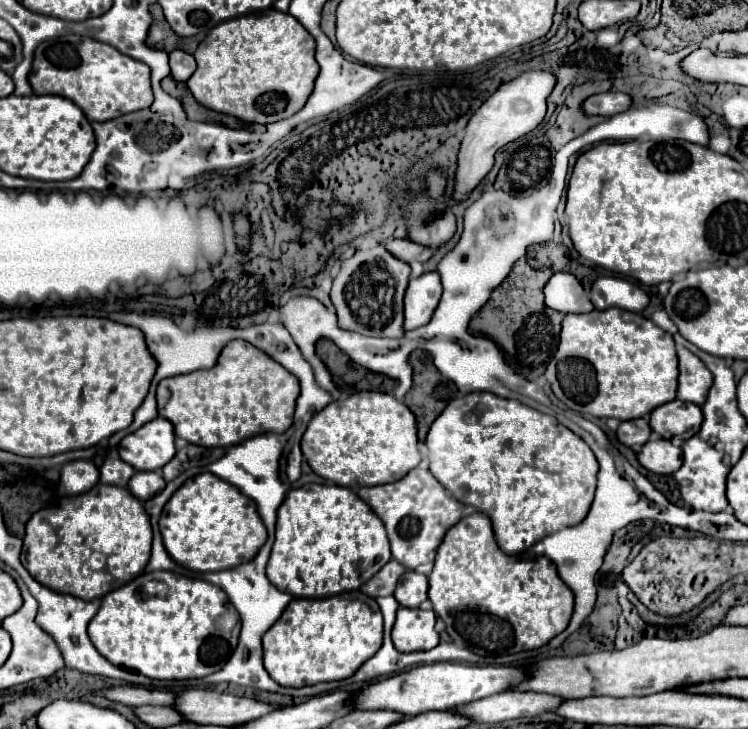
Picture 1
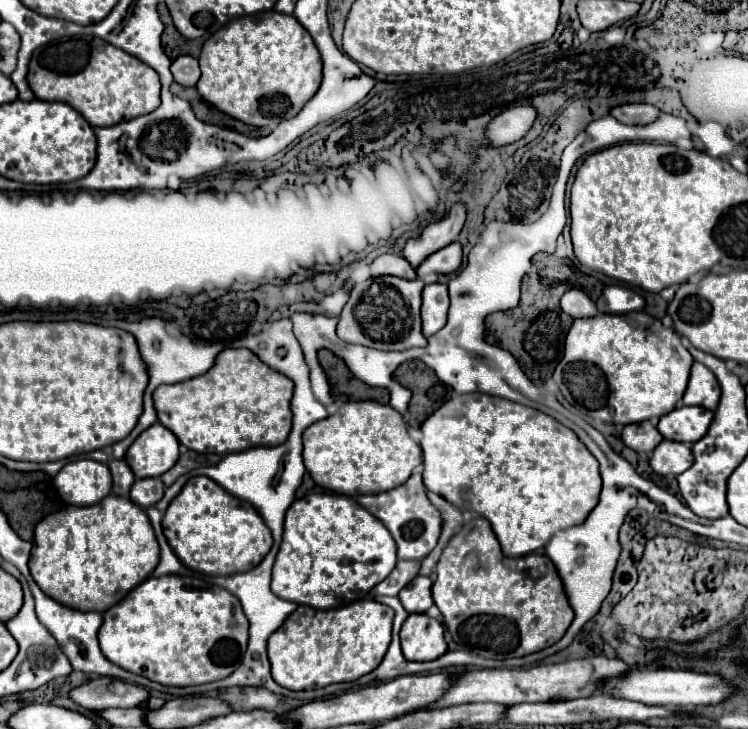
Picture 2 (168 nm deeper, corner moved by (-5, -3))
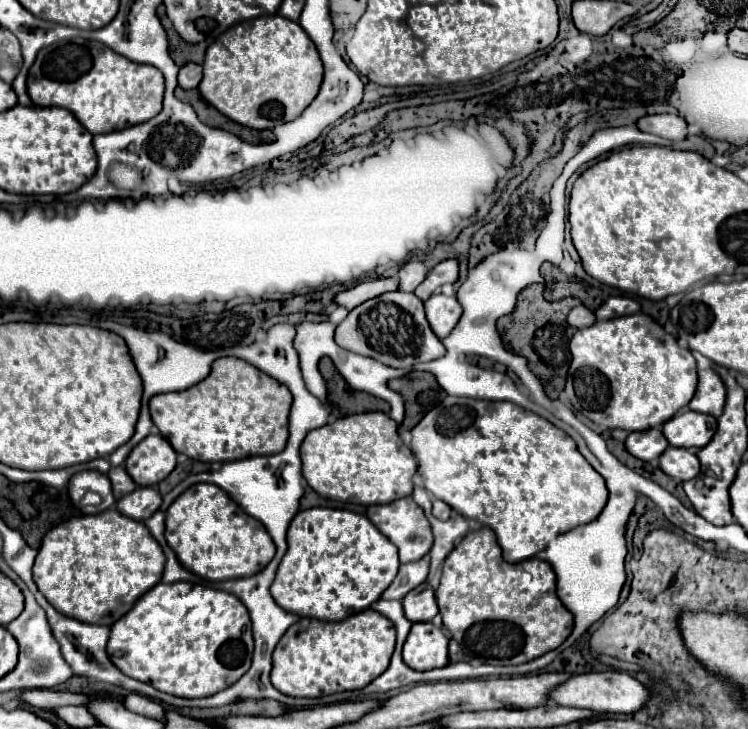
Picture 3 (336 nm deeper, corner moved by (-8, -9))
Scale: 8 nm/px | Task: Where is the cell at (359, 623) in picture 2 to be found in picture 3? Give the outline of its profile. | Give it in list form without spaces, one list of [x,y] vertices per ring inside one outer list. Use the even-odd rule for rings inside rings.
[[[366,609],[338,623],[300,619],[278,641],[272,661],[272,685],[290,697],[320,697],[366,687],[388,669],[396,631],[378,611]]]

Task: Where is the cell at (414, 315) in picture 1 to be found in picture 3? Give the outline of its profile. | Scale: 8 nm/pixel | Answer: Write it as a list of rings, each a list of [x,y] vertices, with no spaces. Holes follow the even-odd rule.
[[[432,295],[426,303],[426,317],[432,327],[432,331],[438,337],[448,337],[458,319],[462,317],[462,307],[456,297],[446,297],[446,295]]]

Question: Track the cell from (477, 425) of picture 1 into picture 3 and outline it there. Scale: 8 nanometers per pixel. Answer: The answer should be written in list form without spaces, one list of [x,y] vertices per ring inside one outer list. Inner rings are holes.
[[[448,395],[440,405],[428,411],[410,433],[410,449],[418,459],[418,471],[422,475],[424,487],[460,515],[468,519],[480,519],[486,527],[490,527],[496,533],[502,555],[510,563],[536,555],[558,533],[590,523],[598,517],[608,501],[604,479],[578,453],[574,439],[544,417],[514,403],[478,401]]]

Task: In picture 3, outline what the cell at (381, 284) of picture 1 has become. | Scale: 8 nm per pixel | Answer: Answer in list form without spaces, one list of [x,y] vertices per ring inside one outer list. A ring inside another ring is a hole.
[[[402,291],[386,293],[378,301],[370,299],[352,309],[348,317],[336,327],[334,339],[346,351],[372,357],[396,369],[406,369],[414,363],[434,361],[446,353],[446,347],[434,335],[434,331],[426,321],[422,301],[414,293],[402,293]]]

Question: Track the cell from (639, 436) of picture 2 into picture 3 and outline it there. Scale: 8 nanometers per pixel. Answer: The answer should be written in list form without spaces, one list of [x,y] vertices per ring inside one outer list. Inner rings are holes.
[[[648,429],[648,431],[634,431],[626,437],[626,449],[630,455],[642,461],[658,459],[670,443],[662,435],[660,429]]]

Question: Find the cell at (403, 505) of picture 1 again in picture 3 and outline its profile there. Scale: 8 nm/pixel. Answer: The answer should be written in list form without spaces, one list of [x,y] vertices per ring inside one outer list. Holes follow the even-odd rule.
[[[402,497],[388,505],[372,505],[366,511],[366,517],[398,547],[400,563],[410,563],[422,559],[432,549],[432,529],[424,511],[412,501],[412,497]]]

